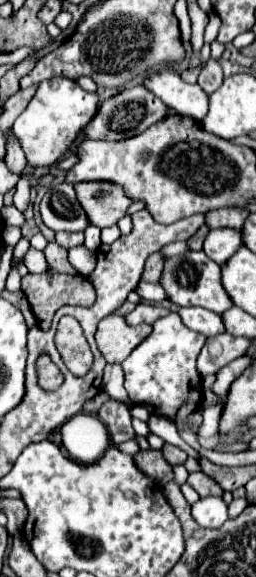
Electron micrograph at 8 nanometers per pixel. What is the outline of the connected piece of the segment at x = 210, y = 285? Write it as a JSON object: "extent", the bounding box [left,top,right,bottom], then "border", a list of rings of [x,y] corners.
{"extent":[161,250,233,314],"border":[[[191,250],[187,254],[167,258],[161,286],[165,288],[167,298],[177,306],[201,306],[217,314],[223,314],[233,306],[229,294],[223,290],[223,284],[221,284],[221,266],[215,264],[211,258],[207,258],[203,252]]]}

